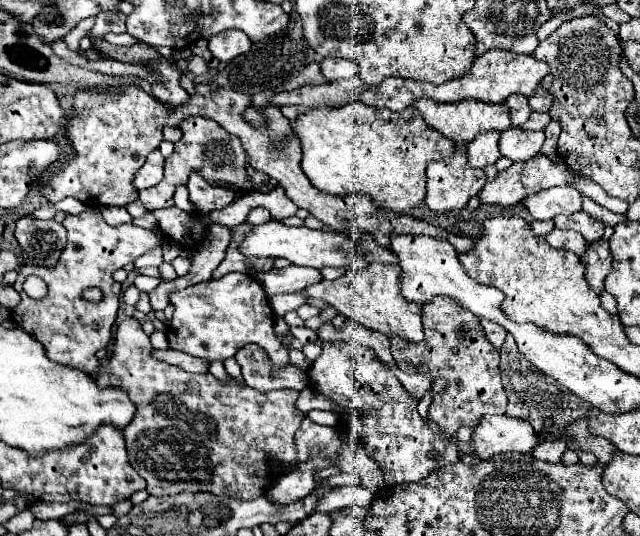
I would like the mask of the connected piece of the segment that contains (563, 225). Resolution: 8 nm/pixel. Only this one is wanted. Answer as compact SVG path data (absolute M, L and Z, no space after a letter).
M579 211L579 213L571 215L571 217L565 217L565 215L555 217L555 227L557 229L573 229L573 231L581 233L583 237L587 237L587 241L591 241L591 243L597 241L597 239L601 239L603 229L605 229L597 219L589 217L583 211Z

